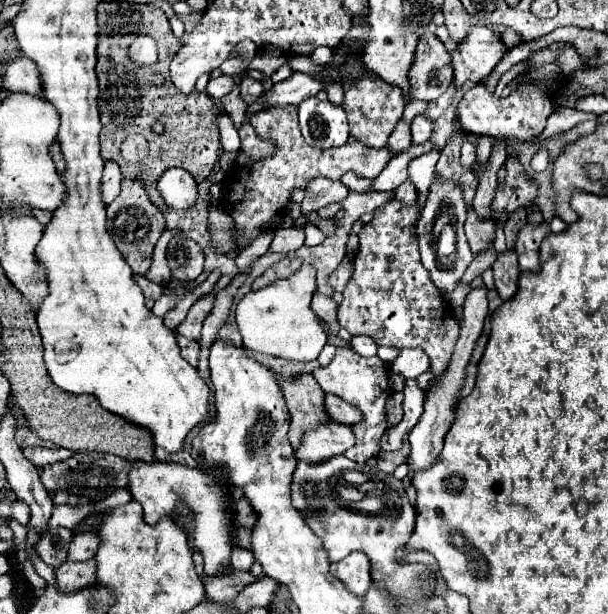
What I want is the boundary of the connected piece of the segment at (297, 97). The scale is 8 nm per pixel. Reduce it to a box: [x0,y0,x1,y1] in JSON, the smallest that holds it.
[259,73,325,107]

